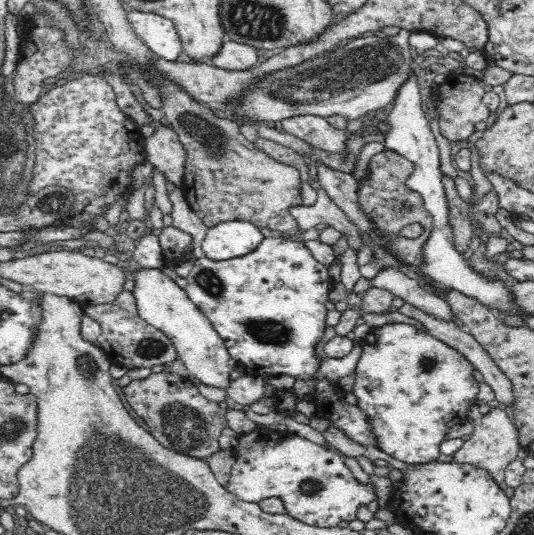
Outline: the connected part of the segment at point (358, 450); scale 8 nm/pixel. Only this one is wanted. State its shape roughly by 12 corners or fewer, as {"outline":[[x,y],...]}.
{"outline":[[330,426],[322,432],[326,442],[344,457],[380,458],[404,470],[407,462],[388,456],[375,446],[363,446],[344,431]]}

